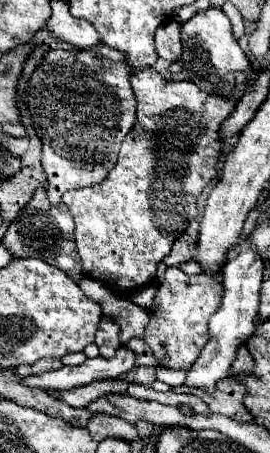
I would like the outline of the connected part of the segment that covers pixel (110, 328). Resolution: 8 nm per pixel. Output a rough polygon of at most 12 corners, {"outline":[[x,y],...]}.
{"outline":[[103,317],[95,335],[101,357],[109,359],[119,349],[119,325]]}

